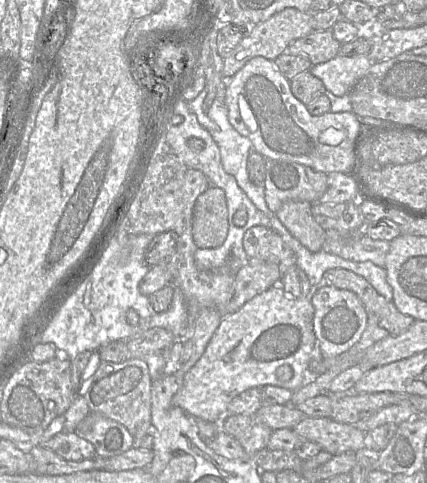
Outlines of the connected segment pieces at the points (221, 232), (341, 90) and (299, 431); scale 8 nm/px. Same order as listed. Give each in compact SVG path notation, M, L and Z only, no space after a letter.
M210 185L193 207L192 236L198 248L218 248L228 234L228 208L223 189Z
M337 55L327 62L312 65L309 72L323 82L327 91L336 96L344 96L366 74L372 64L371 59L365 55Z
M306 417L292 429L302 439L316 442L321 448L332 456L340 455L345 452L358 452L365 449L365 433L352 424L335 422L330 418Z

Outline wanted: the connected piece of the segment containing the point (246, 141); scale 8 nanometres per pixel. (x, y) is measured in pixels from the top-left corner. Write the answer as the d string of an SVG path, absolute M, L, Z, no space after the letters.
M222 75L222 81L220 84L216 85L216 94L215 94L215 99L213 103L208 107L208 112L204 111L204 103L206 100L206 97L209 93L209 90L207 87L204 87L204 89L199 93L199 95L193 99L192 101L188 102L189 109L196 115L197 121L199 124L204 127L206 130L209 131L211 134L212 138L214 141L217 143L219 146L220 150L220 155L221 155L221 162L223 165L224 170L231 174L232 176L235 177L237 180L237 183L239 187L244 191L244 193L248 196L248 198L253 202L253 204L266 216L269 217L269 222L270 222L270 217L276 216L267 206L267 203L265 201L265 188L264 184L254 184L253 182L250 181L249 176L248 176L248 171L247 171L247 160L248 156L251 151L254 151L253 143L248 137L245 137L241 135L230 123L229 118L228 118L228 108L225 104L225 94L226 94L226 86L227 84L226 79Z

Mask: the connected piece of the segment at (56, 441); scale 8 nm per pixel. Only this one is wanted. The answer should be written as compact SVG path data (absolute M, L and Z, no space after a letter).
M59 432L44 442L43 447L69 461L82 461L96 457L93 444L76 432Z

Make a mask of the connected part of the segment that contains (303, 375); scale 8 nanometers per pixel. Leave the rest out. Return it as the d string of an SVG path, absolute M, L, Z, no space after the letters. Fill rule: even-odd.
M280 285L256 295L239 310L223 317L200 359L185 373L182 384L172 398L173 405L180 407L190 417L220 422L226 415L229 403L250 388L272 385L296 391L310 379L310 363L316 344L313 317L314 307L310 298L290 297ZM283 365L291 366L294 372L287 382L278 380L276 375L277 369Z

